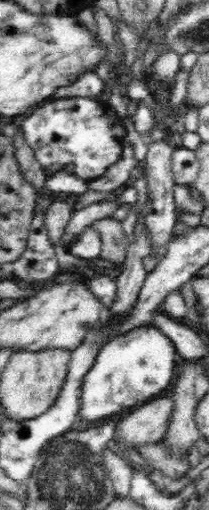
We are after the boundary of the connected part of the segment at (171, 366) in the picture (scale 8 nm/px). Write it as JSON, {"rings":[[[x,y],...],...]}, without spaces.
{"rings":[[[143,324],[117,334],[102,346],[93,366],[82,378],[79,389],[82,406],[78,410],[78,420],[95,422],[125,412],[139,402],[151,402],[171,384],[178,359],[173,341],[154,324]]]}

